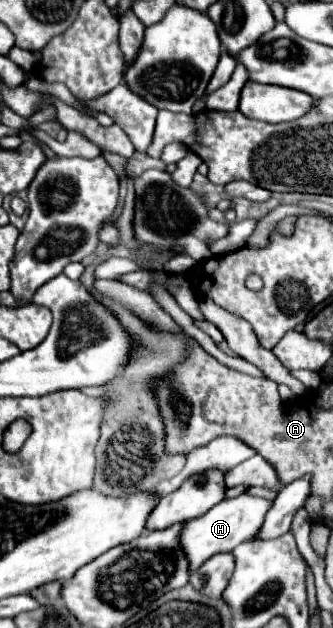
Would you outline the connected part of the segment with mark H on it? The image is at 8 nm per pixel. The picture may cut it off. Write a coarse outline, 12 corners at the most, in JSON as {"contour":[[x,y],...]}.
{"contour":[[222,500],[180,530],[190,570],[252,540],[270,500]]}

